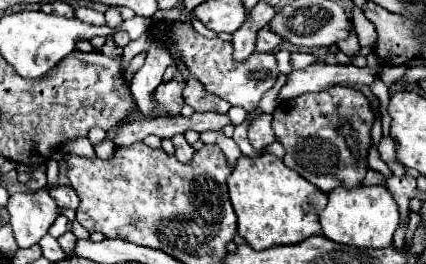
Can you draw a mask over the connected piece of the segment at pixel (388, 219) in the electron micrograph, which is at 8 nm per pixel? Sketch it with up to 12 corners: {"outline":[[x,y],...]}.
{"outline":[[384,186],[332,190],[318,214],[338,244],[384,248],[398,206]]}

